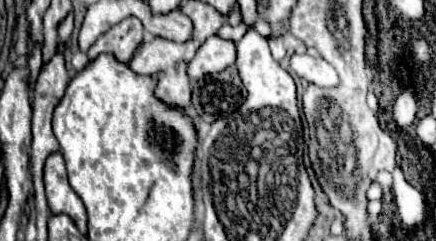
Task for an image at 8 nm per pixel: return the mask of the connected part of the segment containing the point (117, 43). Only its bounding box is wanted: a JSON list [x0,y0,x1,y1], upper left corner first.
[88,17,144,63]

